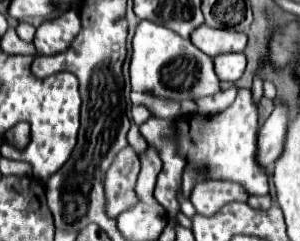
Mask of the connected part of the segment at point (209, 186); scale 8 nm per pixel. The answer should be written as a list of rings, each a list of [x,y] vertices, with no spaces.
[[[205,181],[197,183],[191,193],[191,203],[199,213],[215,213],[219,207],[231,203],[231,201],[247,201],[249,193],[229,181]]]

